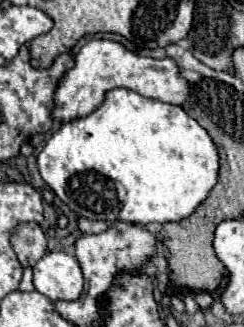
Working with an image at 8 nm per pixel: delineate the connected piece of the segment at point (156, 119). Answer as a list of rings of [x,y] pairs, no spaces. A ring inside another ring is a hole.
[[[115,88],[105,94],[103,104],[95,112],[63,124],[39,152],[37,166],[45,184],[57,194],[63,206],[81,218],[103,222],[121,220],[131,224],[163,224],[187,218],[207,198],[217,184],[219,156],[209,134],[197,124],[195,118],[185,114],[181,106],[143,98],[127,88]],[[105,178],[113,184],[119,182],[125,188],[123,202],[121,188],[105,186]]]

